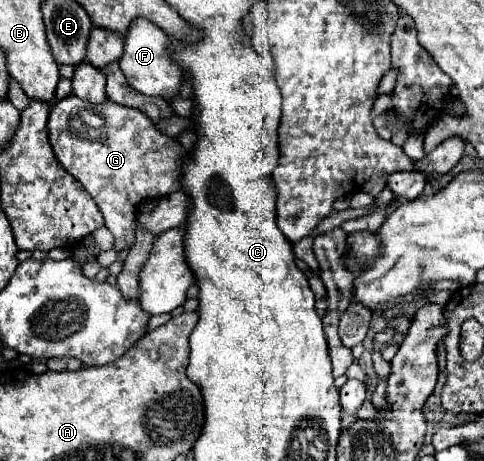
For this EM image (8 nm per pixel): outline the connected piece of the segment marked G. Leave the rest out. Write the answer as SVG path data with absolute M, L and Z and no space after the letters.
M73 93L53 105L47 127L59 163L103 211L105 227L115 237L113 249L129 249L135 243L133 221L137 207L143 201L167 197L179 189L179 159L187 153L183 145L157 131L143 111L113 101L89 103Z

